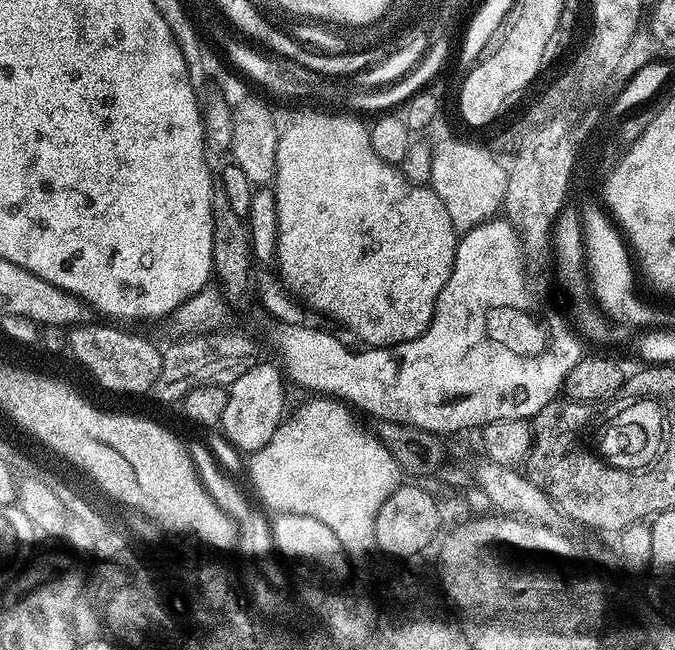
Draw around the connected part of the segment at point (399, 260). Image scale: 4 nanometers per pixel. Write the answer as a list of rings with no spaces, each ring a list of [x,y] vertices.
[[[304,112],[296,116],[288,125],[283,125],[279,133],[278,162],[274,191],[278,202],[278,250],[274,261],[278,276],[284,287],[293,297],[305,300],[312,308],[333,316],[340,324],[345,324],[358,339],[361,345],[370,348],[389,348],[402,342],[410,342],[418,338],[430,326],[432,315],[436,312],[436,303],[452,273],[456,257],[458,233],[454,222],[450,222],[450,213],[442,206],[442,198],[438,198],[431,186],[414,185],[408,181],[397,165],[382,162],[374,146],[370,146],[369,125],[360,121],[356,114],[339,116],[336,112]]]

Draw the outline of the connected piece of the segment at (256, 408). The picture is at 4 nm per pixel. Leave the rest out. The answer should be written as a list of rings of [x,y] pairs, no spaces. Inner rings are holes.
[[[258,362],[253,368],[246,370],[242,378],[227,385],[226,410],[222,410],[218,428],[225,439],[241,454],[253,454],[262,450],[262,446],[266,446],[270,438],[274,438],[274,434],[286,419],[286,411],[284,412],[286,377],[275,363],[272,364]]]

